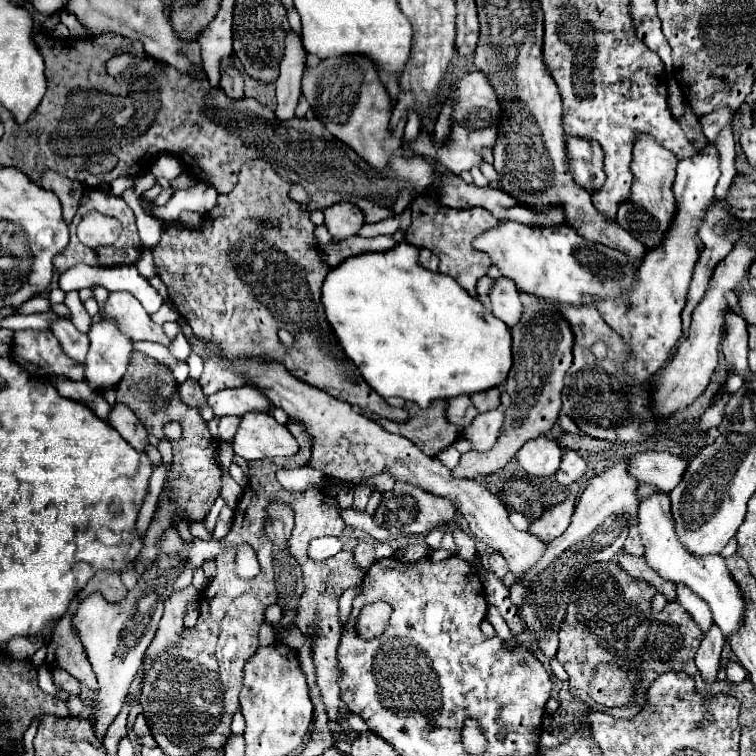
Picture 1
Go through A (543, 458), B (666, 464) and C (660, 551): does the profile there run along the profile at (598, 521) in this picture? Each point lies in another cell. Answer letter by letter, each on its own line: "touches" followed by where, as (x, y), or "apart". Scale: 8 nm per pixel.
A: apart
B: touches (629, 472)
C: touches (637, 510)

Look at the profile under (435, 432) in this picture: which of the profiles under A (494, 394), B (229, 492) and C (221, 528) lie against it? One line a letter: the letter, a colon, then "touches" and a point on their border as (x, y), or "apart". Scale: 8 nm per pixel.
A: apart
B: apart
C: apart

